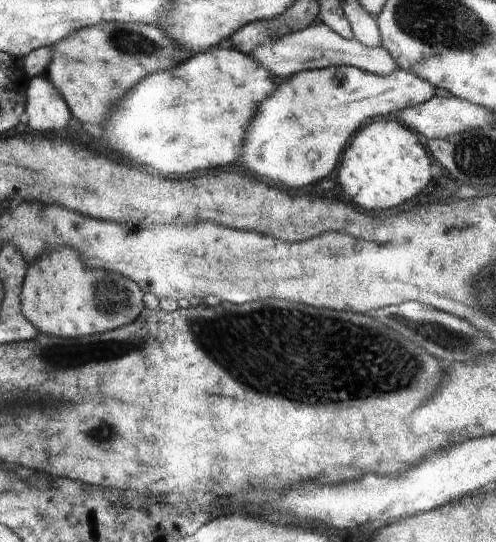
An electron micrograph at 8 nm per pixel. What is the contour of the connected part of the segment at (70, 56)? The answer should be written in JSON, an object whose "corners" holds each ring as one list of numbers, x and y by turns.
{"corners":[[115,21,101,22,95,26,96,28,83,27,82,30,73,31,67,38,55,43,51,48,54,57,44,72,44,76,59,91,66,107,72,112,71,116,76,116,84,124,96,124,96,126,104,124,110,112,110,104,120,100,126,94,126,90,130,90,142,76,156,70,167,71,178,68,180,63,186,62,193,56,190,50,172,41,160,26]]}

